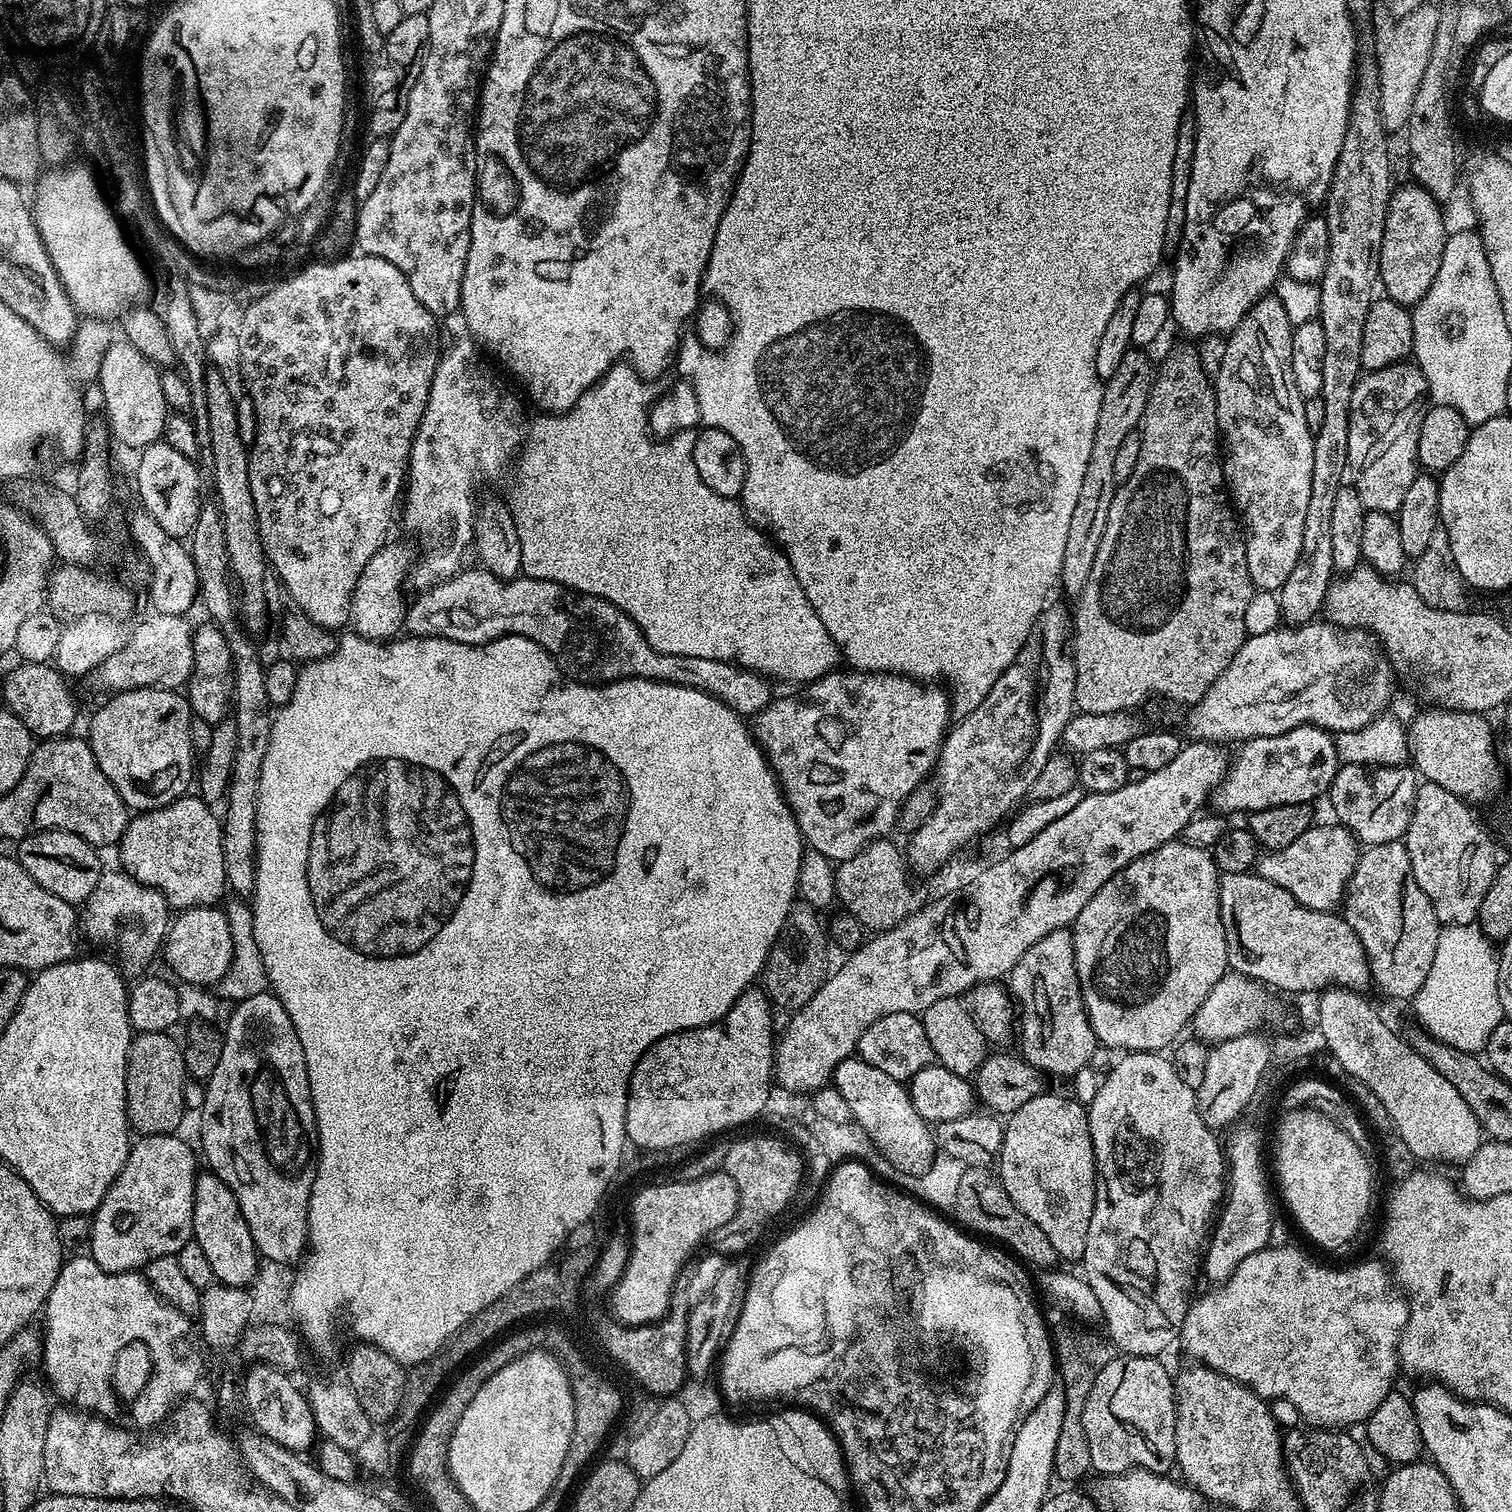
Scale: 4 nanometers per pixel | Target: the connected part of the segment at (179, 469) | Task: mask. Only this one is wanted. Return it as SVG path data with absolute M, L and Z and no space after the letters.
M163 442L147 444L139 449L140 461L136 464L136 492L140 495L143 511L166 534L173 538L188 538L202 507L200 500L200 472L197 463L186 454L178 454L174 446Z

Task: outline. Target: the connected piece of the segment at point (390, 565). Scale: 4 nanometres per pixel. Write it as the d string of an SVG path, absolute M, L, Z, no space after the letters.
M381 550L374 558L370 558L352 592L352 603L348 606L350 628L362 640L384 642L395 637L404 627L406 599L400 594L400 587L406 584L406 564L404 568L403 558L396 552L388 551Z

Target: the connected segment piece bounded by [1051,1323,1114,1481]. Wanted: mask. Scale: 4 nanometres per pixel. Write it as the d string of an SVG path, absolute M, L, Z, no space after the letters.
M1060 1324L1051 1333L1058 1378L1064 1383L1066 1390L1062 1430L1058 1434L1058 1446L1054 1446L1052 1470L1057 1481L1076 1480L1079 1476L1093 1471L1090 1446L1086 1442L1086 1426L1082 1424L1082 1412L1086 1406L1086 1398L1090 1394L1090 1386L1094 1386L1094 1378L1102 1374L1102 1366L1106 1366L1106 1362L1110 1362L1114 1355L1114 1347L1107 1335L1099 1336L1091 1327L1072 1324Z

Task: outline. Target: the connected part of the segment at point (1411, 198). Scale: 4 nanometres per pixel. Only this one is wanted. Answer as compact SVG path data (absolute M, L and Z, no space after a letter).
M1407 182L1395 189L1388 204L1386 226L1380 247L1379 283L1385 288L1387 299L1405 306L1414 306L1434 286L1438 266L1442 266L1442 250L1446 233L1441 206L1431 194L1415 182Z

